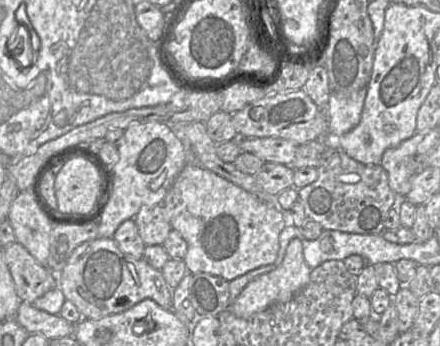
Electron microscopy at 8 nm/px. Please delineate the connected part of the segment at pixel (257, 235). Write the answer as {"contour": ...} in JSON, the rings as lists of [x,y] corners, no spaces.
{"contour":[[[198,163],[185,164],[161,204],[172,229],[177,230],[187,242],[184,262],[191,274],[207,273],[232,281],[251,270],[274,263],[277,258],[279,235],[285,227],[282,209],[264,202]]]}

